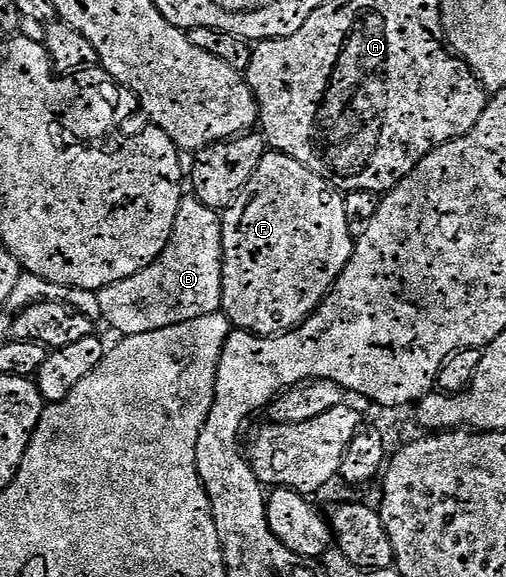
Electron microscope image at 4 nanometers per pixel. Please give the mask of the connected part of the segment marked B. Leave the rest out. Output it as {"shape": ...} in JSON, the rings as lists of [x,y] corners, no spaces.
{"shape":[[[184,196],[179,203],[175,230],[161,256],[141,272],[98,291],[97,298],[104,320],[113,329],[120,330],[118,333],[123,336],[157,332],[157,328],[169,328],[173,324],[197,320],[197,316],[220,313],[223,308],[223,223],[220,211],[201,204],[197,197]]]}

